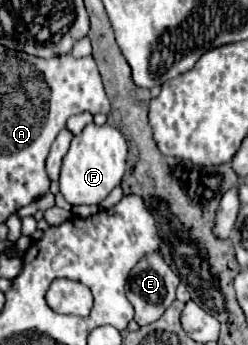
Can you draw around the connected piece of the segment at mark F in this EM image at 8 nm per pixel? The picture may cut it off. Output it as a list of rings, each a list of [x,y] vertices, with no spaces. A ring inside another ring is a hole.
[[[89,123],[79,135],[73,137],[69,153],[61,167],[61,193],[71,205],[99,205],[123,179],[127,163],[127,143],[119,129],[111,125]]]

